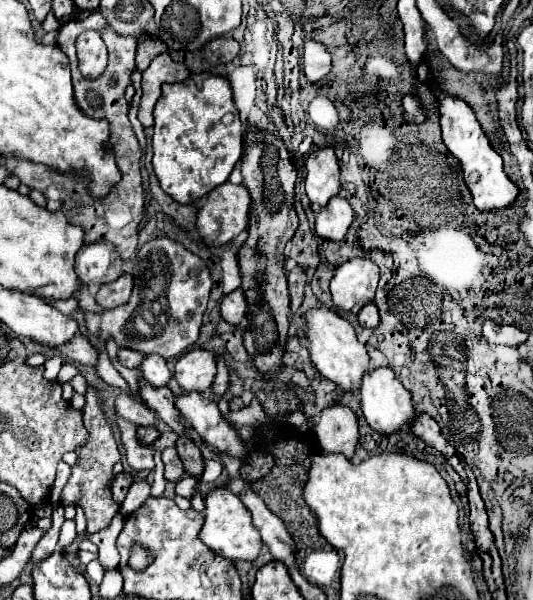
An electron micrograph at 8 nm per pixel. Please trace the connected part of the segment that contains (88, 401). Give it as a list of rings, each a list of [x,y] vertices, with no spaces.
[[[89,385],[87,393],[85,393],[83,423],[85,423],[85,429],[91,433],[91,439],[83,449],[75,451],[79,455],[79,463],[73,467],[73,473],[71,473],[67,485],[63,487],[63,493],[61,493],[63,505],[81,505],[83,507],[87,523],[89,523],[89,533],[105,529],[119,511],[119,505],[113,501],[111,491],[107,489],[107,483],[113,475],[113,465],[119,461],[121,455],[117,449],[117,441],[115,441],[115,433],[111,429],[111,423],[107,421],[99,401],[103,401],[99,391]]]

